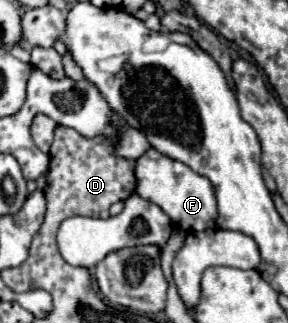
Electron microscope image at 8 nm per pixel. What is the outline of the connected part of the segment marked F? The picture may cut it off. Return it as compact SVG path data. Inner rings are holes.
M154 148L136 160L136 194L158 204L172 218L172 222L186 232L200 232L214 226L216 198L210 180L196 174L186 164L156 152Z

